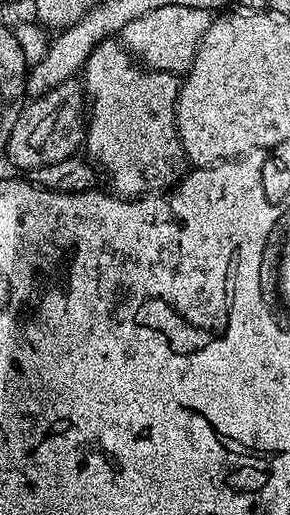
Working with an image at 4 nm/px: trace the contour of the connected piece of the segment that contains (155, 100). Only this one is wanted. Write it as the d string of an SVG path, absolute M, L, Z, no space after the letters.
M114 39L98 44L81 74L89 99L85 150L111 173L110 189L120 196L162 192L189 170L189 159L175 124L180 81L172 71L148 70L139 65Z

